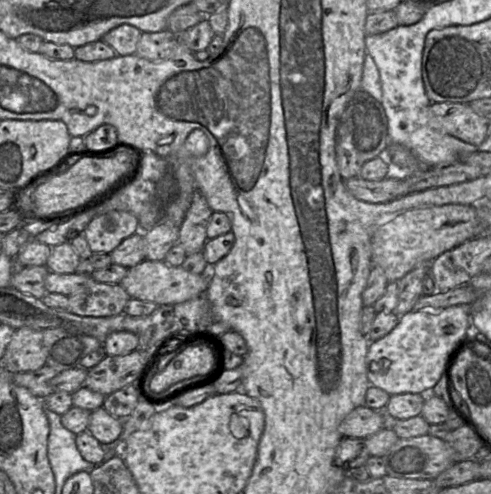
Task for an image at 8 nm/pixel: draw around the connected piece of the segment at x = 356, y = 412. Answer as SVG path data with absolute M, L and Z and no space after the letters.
M365 406L352 410L339 425L343 437L364 440L383 429L381 411Z

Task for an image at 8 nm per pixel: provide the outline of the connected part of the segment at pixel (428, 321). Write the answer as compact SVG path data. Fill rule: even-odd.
M470 304L406 313L399 317L391 332L369 343L365 360L367 380L370 386L380 388L390 396L430 394L452 355L472 335Z

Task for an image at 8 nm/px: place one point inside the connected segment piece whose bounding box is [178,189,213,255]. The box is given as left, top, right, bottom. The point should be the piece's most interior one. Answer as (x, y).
(193, 231)

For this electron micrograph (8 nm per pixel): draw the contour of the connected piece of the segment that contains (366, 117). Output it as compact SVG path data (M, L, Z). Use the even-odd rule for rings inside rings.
M360 88L348 102L336 130L335 156L342 178L359 177L362 166L385 151L388 144L388 121L383 104Z

